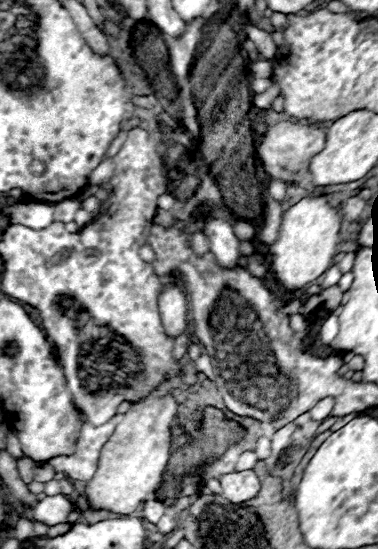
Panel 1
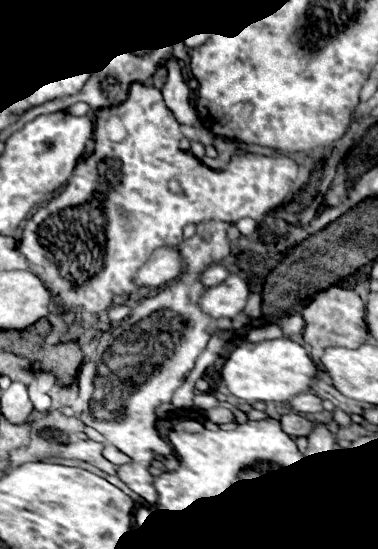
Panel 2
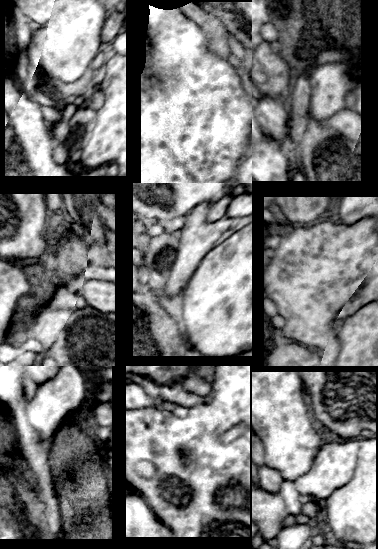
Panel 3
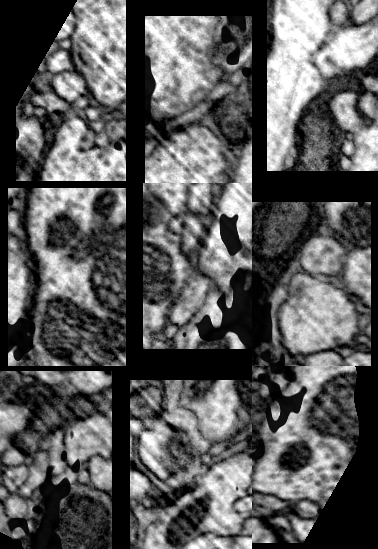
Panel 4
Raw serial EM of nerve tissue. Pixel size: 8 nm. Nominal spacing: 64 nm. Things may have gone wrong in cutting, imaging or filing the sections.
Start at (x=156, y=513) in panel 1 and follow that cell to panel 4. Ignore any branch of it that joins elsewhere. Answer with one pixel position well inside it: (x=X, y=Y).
(x=13, y=458)

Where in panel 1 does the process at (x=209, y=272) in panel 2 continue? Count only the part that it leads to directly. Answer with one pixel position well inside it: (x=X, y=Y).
(x=200, y=243)

